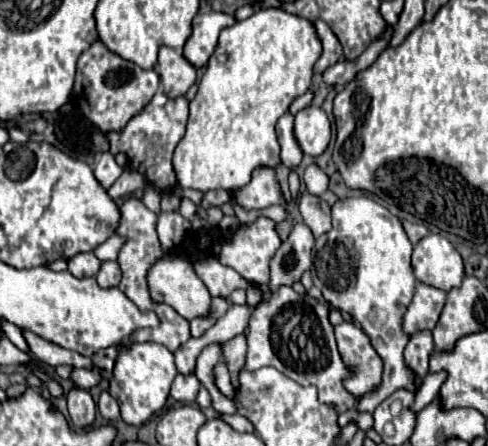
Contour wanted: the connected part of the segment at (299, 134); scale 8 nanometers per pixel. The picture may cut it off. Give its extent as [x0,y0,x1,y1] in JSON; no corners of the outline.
[295,106,331,156]

